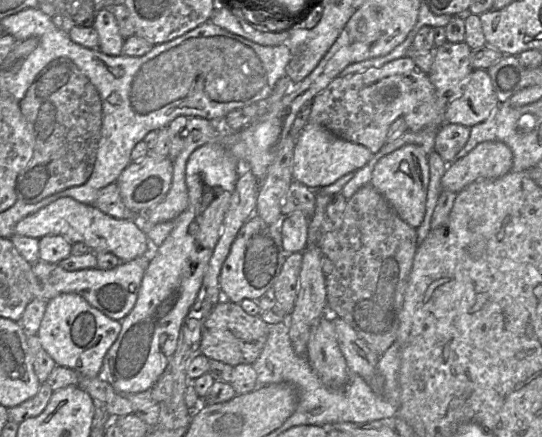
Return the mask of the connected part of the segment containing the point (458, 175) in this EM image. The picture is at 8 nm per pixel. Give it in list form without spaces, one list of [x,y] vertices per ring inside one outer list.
[[[499,141],[479,143],[466,156],[448,163],[441,178],[443,191],[459,193],[478,179],[495,179],[512,169],[511,149]]]

